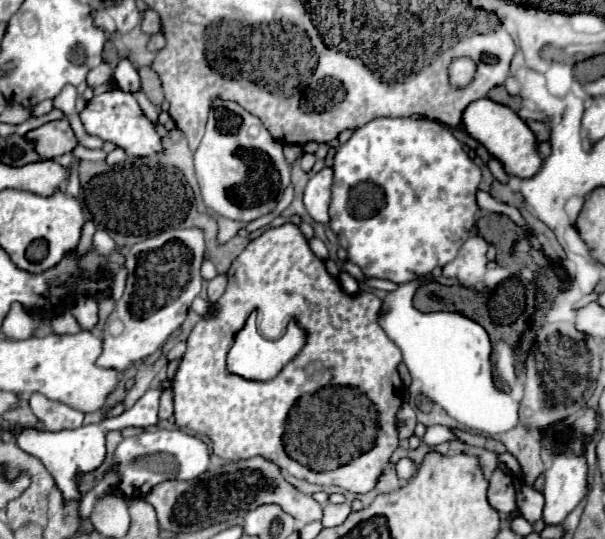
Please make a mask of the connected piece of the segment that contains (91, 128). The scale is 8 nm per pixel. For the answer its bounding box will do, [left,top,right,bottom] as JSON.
[80,89,164,157]

